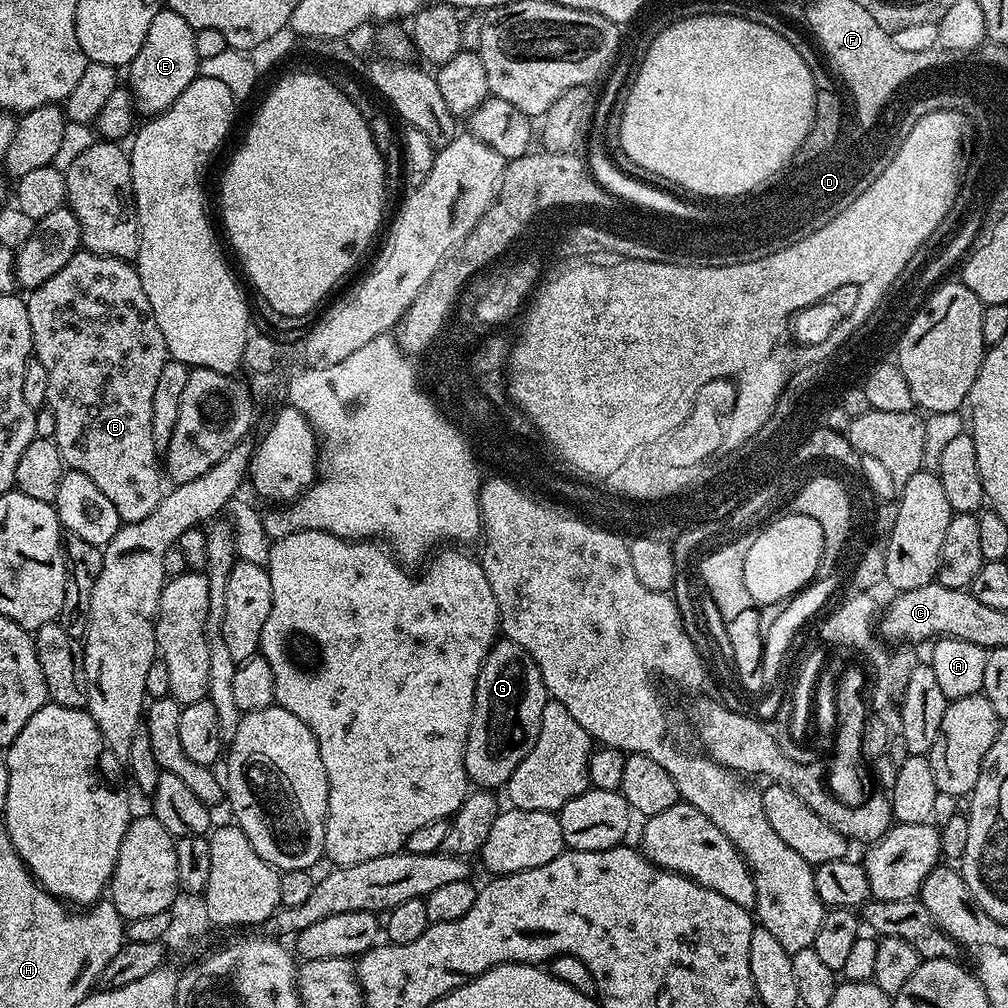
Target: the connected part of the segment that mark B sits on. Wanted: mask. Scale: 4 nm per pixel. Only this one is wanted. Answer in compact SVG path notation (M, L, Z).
M81 250L73 254L70 262L54 274L54 278L46 278L42 286L31 289L27 293L26 303L30 314L30 334L32 335L32 350L34 358L46 366L46 375L50 382L48 386L47 407L52 410L54 416L55 442L62 454L65 465L73 472L86 474L110 502L118 510L121 521L124 524L133 524L158 506L162 495L160 489L160 476L162 480L162 464L158 459L158 450L154 446L154 434L152 433L152 411L154 410L154 390L158 387L158 377L162 374L162 366L170 359L166 338L162 338L162 330L158 330L158 322L154 322L154 310L150 310L150 298L146 298L146 290L142 290L142 282L138 278L135 267L129 261L119 260L113 256L99 256L87 250Z

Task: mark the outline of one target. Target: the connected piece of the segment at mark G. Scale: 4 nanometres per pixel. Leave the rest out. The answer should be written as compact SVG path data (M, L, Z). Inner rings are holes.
M507 638L497 639L476 679L474 710L466 742L466 774L480 790L503 789L518 770L518 762L534 750L538 730L542 730L542 710L549 702L538 666L518 646Z

